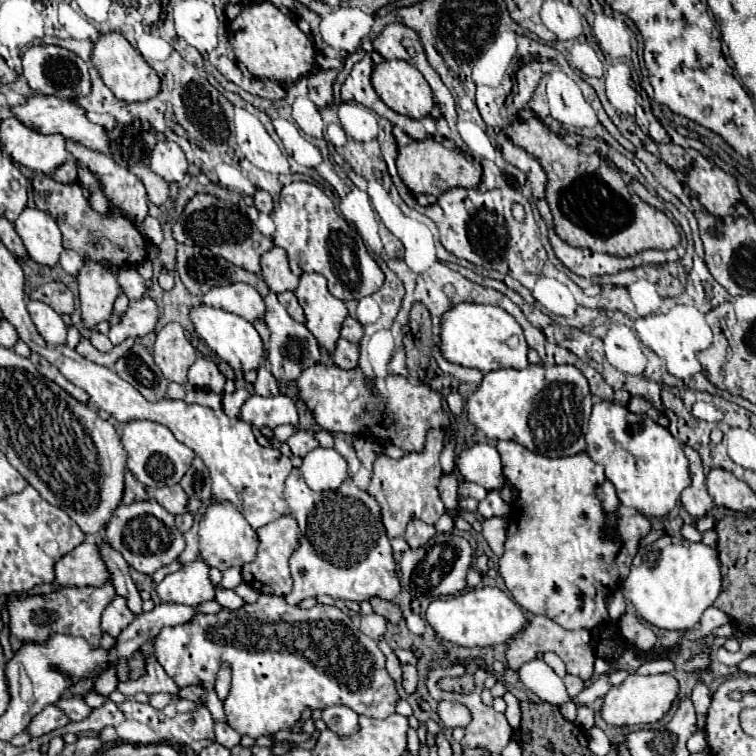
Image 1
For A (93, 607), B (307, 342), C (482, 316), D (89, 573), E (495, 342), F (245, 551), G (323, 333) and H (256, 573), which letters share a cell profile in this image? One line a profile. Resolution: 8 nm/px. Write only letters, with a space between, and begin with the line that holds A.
A
B
C E
D
F
G
H

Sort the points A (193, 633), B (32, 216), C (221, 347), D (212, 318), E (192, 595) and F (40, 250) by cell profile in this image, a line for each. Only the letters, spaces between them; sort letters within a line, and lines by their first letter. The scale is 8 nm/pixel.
A
B F
C D
E

